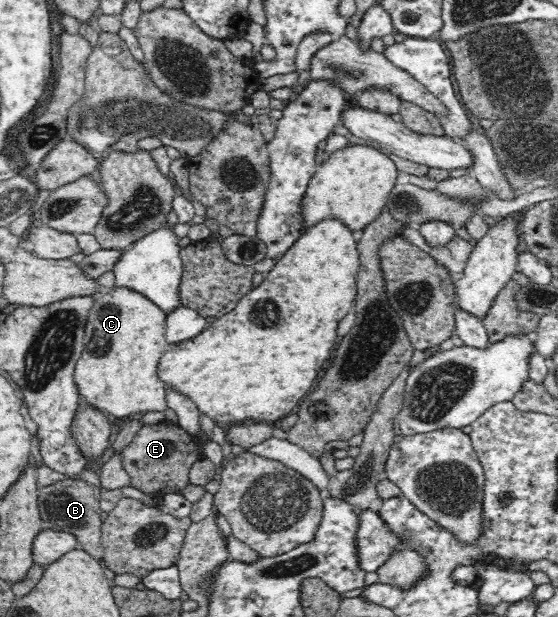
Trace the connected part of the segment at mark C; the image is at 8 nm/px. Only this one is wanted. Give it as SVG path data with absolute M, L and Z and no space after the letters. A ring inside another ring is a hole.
M115 286L94 298L85 326L85 349L74 372L84 403L123 420L169 409L167 389L157 373L168 346L165 317L163 309L128 287Z

